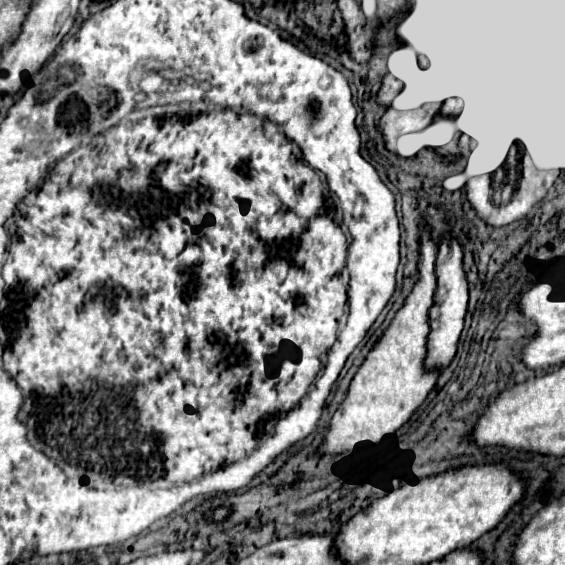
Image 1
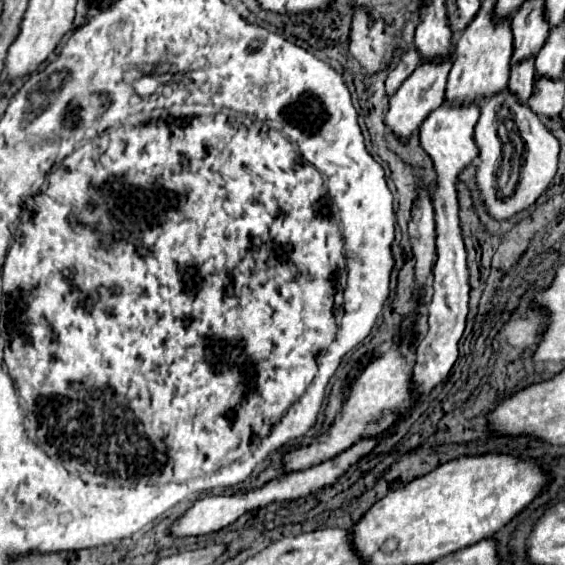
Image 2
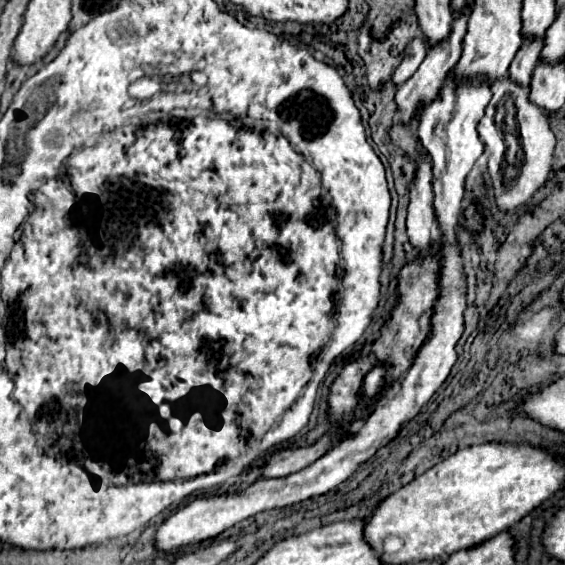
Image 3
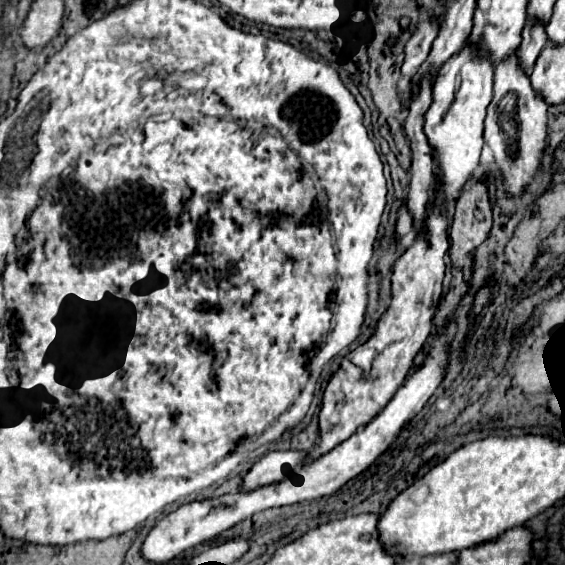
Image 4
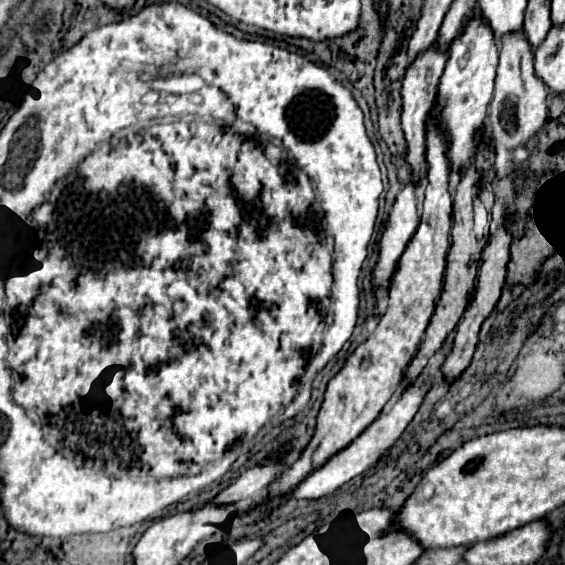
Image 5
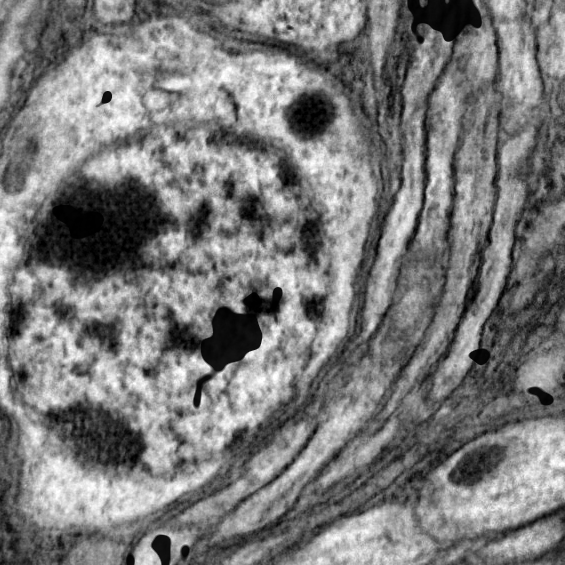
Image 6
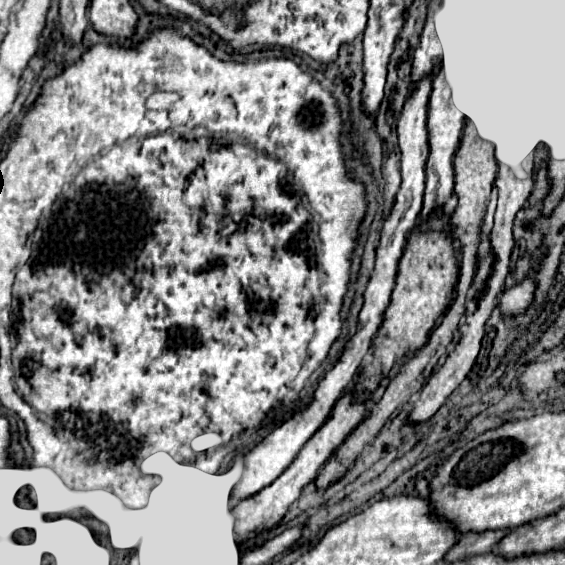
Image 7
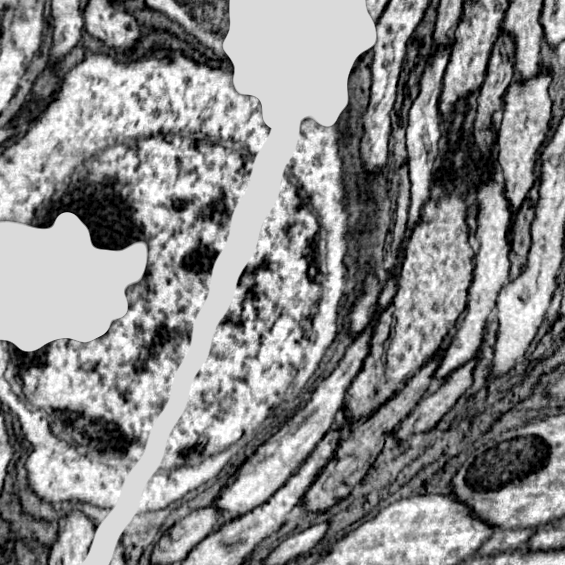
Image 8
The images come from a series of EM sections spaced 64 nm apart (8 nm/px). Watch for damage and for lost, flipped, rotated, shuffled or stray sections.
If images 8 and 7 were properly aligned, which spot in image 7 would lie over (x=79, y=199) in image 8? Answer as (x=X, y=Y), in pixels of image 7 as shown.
(x=90, y=204)

